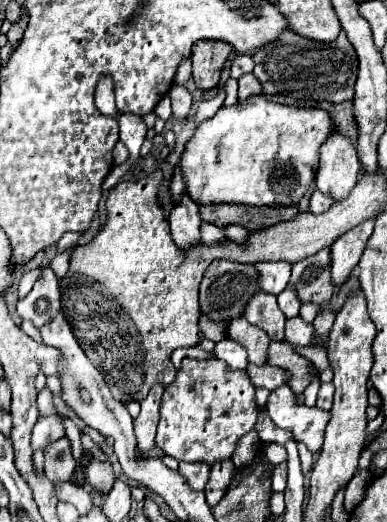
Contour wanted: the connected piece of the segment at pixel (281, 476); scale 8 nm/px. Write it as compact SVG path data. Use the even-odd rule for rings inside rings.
M280 463L272 471L272 489L274 491L284 491L284 487L286 487L286 465Z

